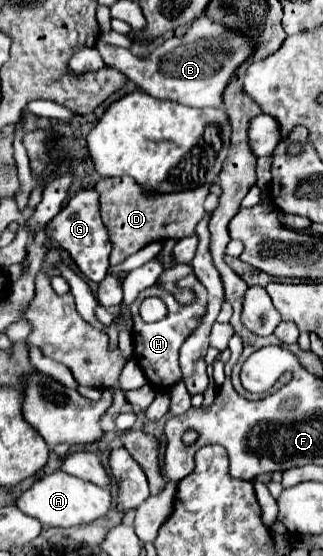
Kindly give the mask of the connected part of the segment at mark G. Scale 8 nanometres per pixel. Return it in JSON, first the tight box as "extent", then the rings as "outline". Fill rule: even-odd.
{"extent":[43,190,111,282],"outline":[[[81,190],[77,192],[67,206],[43,228],[49,240],[55,240],[61,248],[65,248],[71,258],[77,262],[81,274],[87,280],[101,282],[109,270],[109,254],[111,254],[111,240],[103,220],[99,216],[99,194],[95,190]]]}

